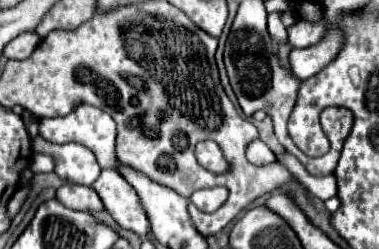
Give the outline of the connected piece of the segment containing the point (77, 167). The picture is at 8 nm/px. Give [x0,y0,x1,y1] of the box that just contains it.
[21,110,99,186]

